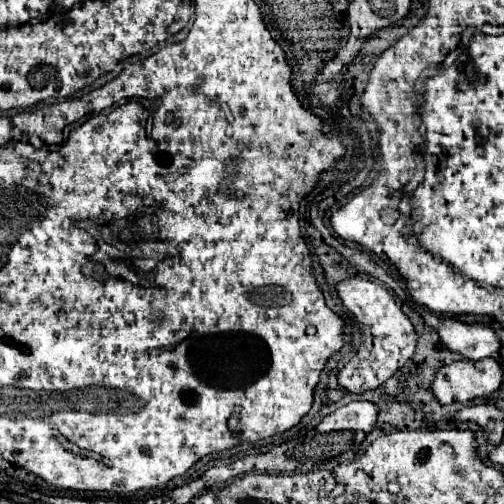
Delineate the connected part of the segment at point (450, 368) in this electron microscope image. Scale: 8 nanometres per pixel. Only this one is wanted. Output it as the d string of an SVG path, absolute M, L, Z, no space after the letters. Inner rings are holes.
M460 359L436 371L430 391L442 405L452 401L466 403L470 399L494 393L500 383L502 371L494 359Z

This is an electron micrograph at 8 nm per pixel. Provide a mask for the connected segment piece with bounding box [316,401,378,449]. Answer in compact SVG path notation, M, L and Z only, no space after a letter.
M352 401L344 407L338 407L334 413L326 415L316 425L316 433L330 435L330 433L340 433L340 431L350 431L352 449L354 449L354 445L360 443L362 437L374 429L376 415L378 411L370 401Z

